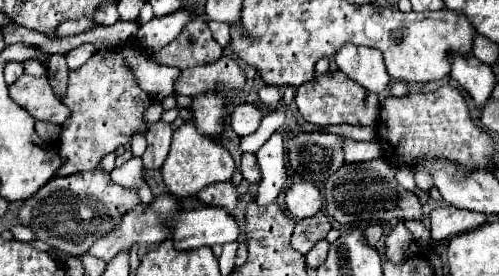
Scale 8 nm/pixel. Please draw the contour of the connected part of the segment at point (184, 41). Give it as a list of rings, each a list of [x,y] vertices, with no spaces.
[[[195,18],[171,44],[155,52],[155,60],[159,64],[185,70],[199,64],[211,64],[221,56],[221,52],[223,48],[213,40],[207,22],[203,18]]]

